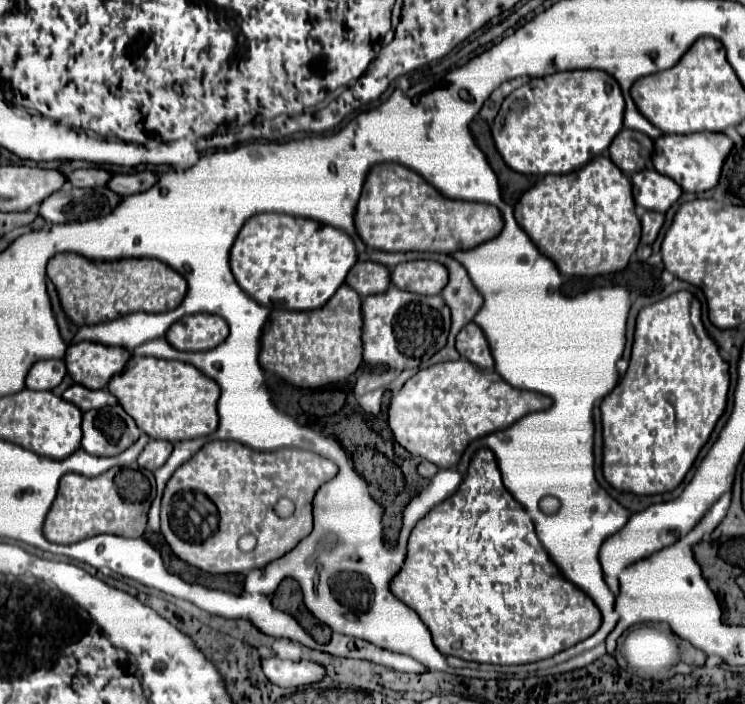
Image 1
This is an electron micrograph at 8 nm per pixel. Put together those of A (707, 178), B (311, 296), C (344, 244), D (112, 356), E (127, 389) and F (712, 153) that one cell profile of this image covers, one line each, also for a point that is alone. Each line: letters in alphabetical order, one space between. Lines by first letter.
A F
B C
D
E

